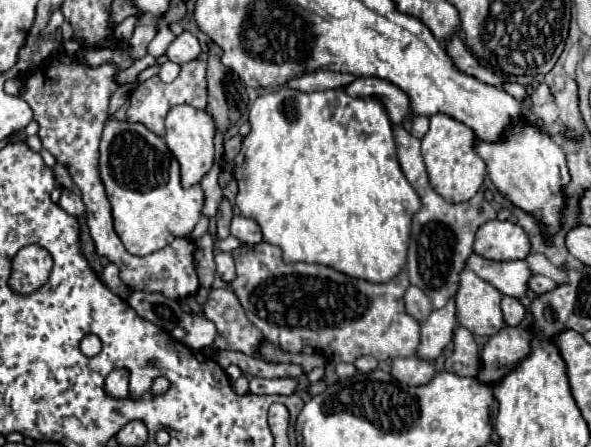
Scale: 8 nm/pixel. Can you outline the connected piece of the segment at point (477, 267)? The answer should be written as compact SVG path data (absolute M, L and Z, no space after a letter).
M472 254L468 260L468 268L474 270L482 280L498 288L502 294L512 298L522 298L528 292L528 280L532 278L532 270L526 260L514 262L494 262L482 256Z

